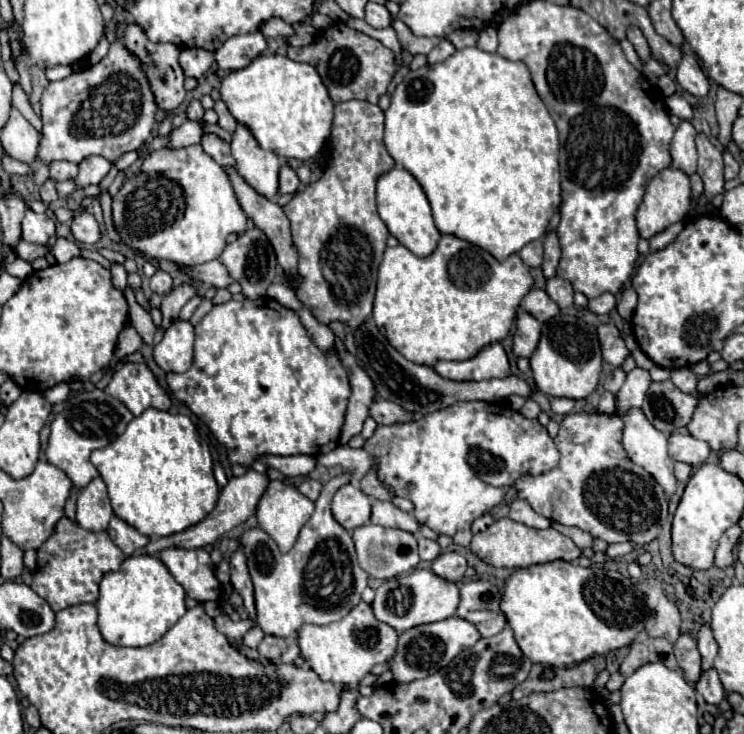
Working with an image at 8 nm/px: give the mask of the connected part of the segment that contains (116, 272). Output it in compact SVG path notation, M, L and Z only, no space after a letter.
M113 262L111 264L111 276L113 276L113 286L119 290L125 290L127 286L127 270L123 268L123 264Z

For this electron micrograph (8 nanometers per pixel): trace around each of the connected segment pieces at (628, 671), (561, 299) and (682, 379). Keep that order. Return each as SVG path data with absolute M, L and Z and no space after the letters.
M645 638L645 640L631 644L629 654L625 656L625 660L619 666L619 672L623 676L631 676L639 666L643 666L647 662L663 662L665 666L669 666L673 670L679 668L675 654L673 654L673 644L669 644L663 638L659 638L659 640Z
M555 276L555 278L549 278L549 280L547 280L545 290L547 290L547 294L551 296L551 300L553 300L561 310L573 306L573 286L571 286L571 282Z
M679 368L679 370L673 370L671 372L671 380L673 384L683 390L683 392L689 392L689 394L697 394L697 374L691 370L691 368Z

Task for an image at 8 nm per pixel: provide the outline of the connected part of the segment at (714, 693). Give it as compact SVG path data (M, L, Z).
M715 668L705 670L705 672L701 674L701 678L699 678L697 684L695 684L695 690L697 690L697 692L705 698L705 702L709 702L709 704L719 704L719 702L723 700L723 696L725 696L725 688L723 688L723 684L721 684L719 674L717 674Z

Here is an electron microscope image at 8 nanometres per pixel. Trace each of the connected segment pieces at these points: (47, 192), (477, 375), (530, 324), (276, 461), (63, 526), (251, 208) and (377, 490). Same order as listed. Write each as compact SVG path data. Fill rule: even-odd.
M47 180L43 186L41 186L41 200L45 202L45 204L51 204L51 202L55 202L59 196L57 196L57 190L55 190L55 184L53 184L53 180Z
M499 342L481 348L473 358L461 362L437 362L437 374L451 380L483 380L483 378L505 378L509 374L509 360Z
M525 310L517 312L517 330L513 334L513 354L529 358L537 348L541 336L541 324Z
M297 454L297 456L267 456L265 462L267 462L267 466L273 466L279 472L283 472L285 476L297 478L297 476L307 476L315 468L317 458L305 456L305 454Z
M63 516L57 520L55 532L37 550L37 570L33 574L31 588L41 598L45 598L55 612L73 604L95 602L99 598L99 582L103 574L117 570L123 558L125 554L111 542L111 538L103 530L85 530L77 524L77 520Z
M225 166L225 172L233 184L235 196L243 208L243 212L247 214L247 218L251 218L255 222L255 226L259 230L265 232L265 236L269 238L277 262L281 264L281 268L285 270L285 274L295 274L297 270L297 254L295 254L295 246L291 242L291 232L289 232L289 222L287 216L283 212L283 208L273 202L267 200L263 196L259 196L241 176L233 166Z
M369 470L369 472L365 474L365 478L359 482L359 486L361 486L361 490L363 490L369 498L375 498L375 500L391 500L391 494L379 484L379 480L375 478L375 472L373 472L373 470Z

